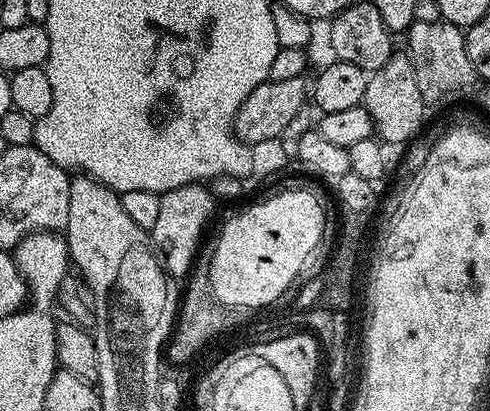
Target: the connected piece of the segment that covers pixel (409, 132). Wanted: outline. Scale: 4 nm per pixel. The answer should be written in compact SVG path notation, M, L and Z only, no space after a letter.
M393 51L386 66L369 75L363 105L370 114L375 135L387 145L407 143L421 131L426 105L418 91L418 78L414 78L414 66L407 51Z

